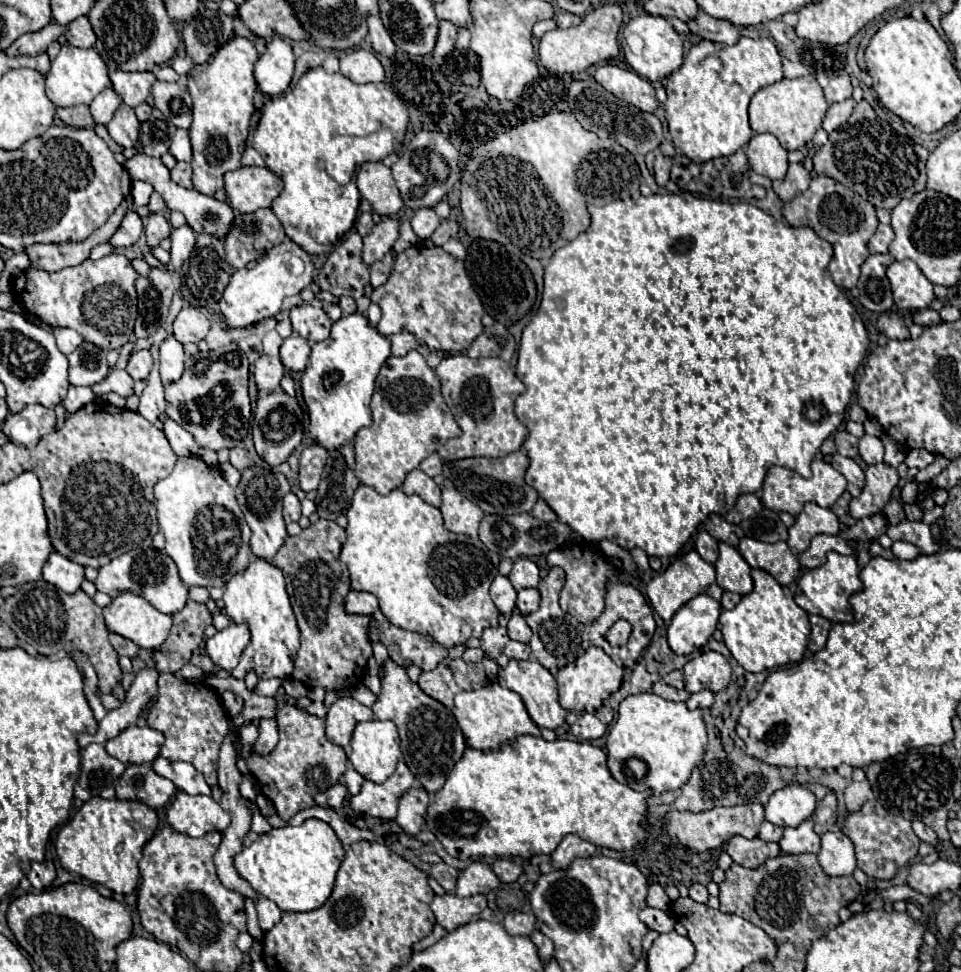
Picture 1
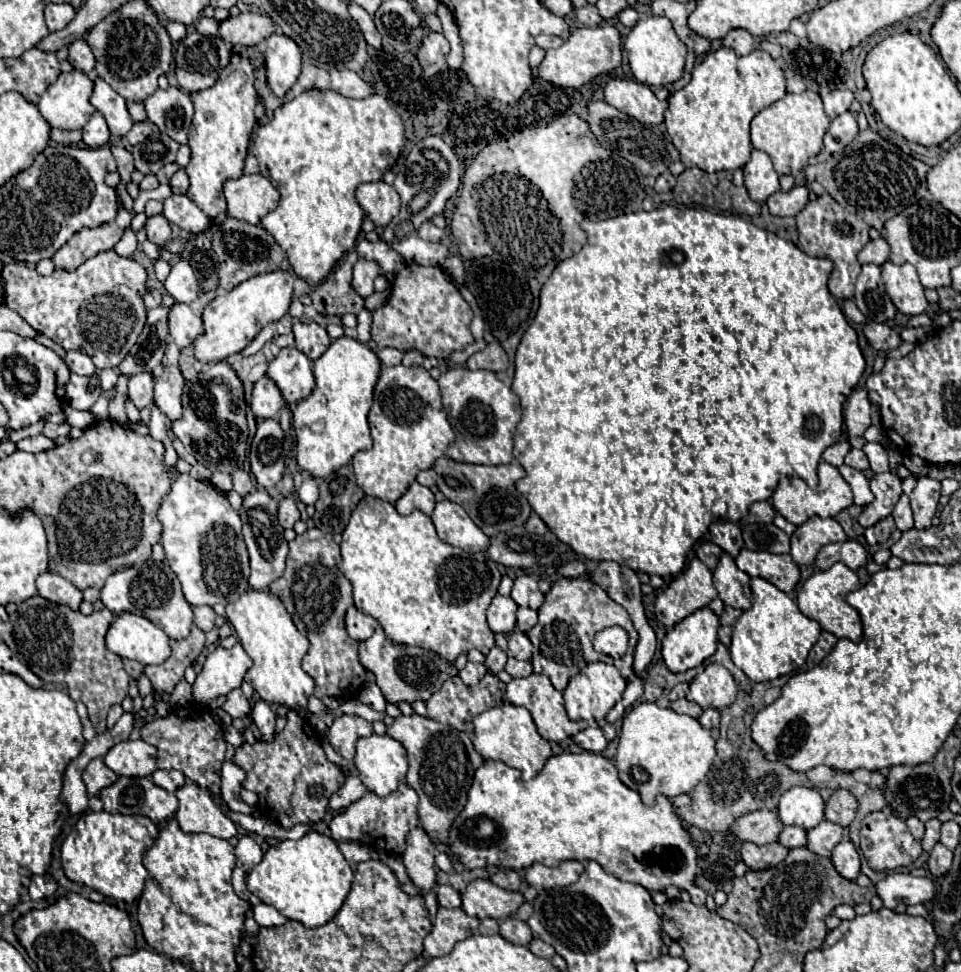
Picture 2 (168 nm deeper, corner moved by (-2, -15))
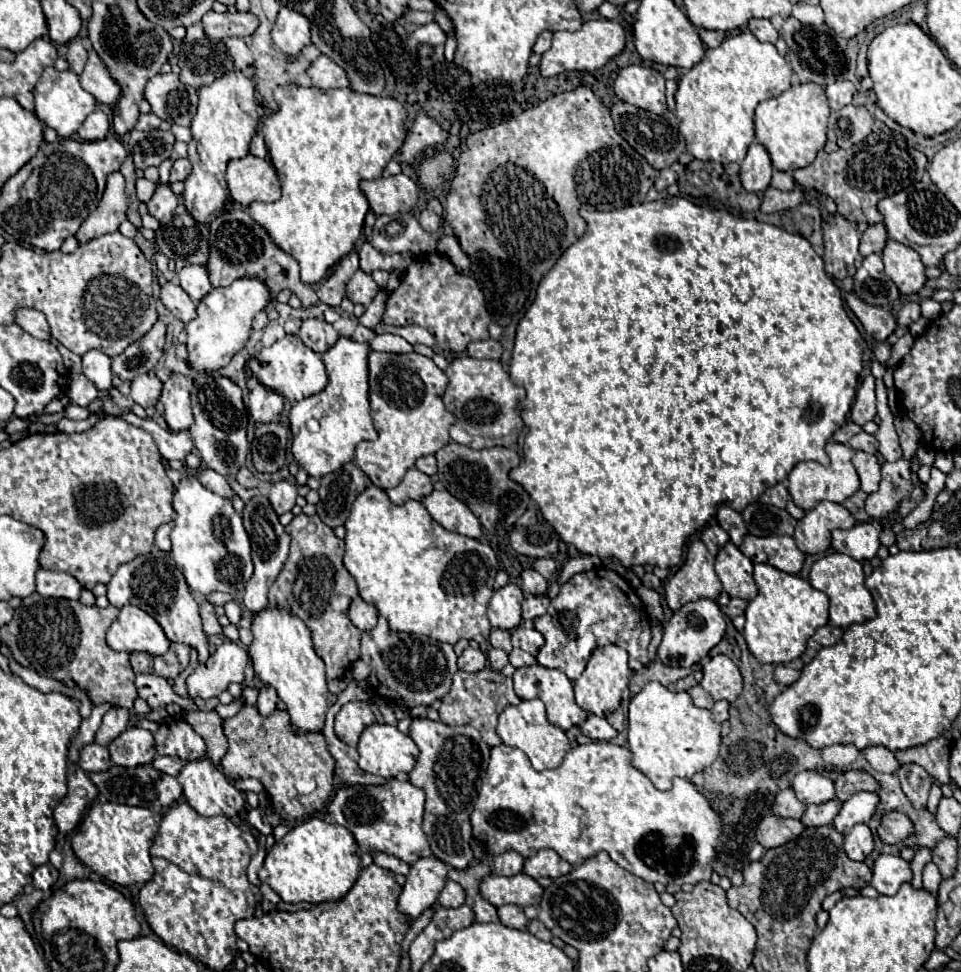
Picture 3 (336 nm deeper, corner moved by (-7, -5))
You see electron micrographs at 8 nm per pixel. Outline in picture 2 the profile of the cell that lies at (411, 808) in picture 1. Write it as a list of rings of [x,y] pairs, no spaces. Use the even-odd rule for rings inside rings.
[[[414,828],[406,838],[406,852],[402,854],[402,864],[406,866],[406,872],[412,880],[412,884],[420,890],[420,894],[428,894],[434,890],[436,882],[436,870],[434,870],[434,856],[436,846],[426,836],[424,828]]]

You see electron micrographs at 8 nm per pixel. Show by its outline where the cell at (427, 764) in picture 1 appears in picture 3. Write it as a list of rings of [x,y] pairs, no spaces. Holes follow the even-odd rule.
[[[413,718],[409,726],[409,736],[419,748],[419,758],[415,768],[409,772],[409,782],[423,788],[427,794],[423,832],[429,838],[431,852],[445,864],[465,870],[471,860],[471,824],[469,814],[477,800],[479,776],[489,762],[489,746],[483,742],[479,730],[471,724],[449,726],[441,720]]]

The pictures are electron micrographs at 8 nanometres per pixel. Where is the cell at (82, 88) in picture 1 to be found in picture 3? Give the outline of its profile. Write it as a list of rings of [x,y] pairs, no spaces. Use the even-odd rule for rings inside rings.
[[[53,66],[43,70],[39,82],[35,84],[35,114],[49,128],[53,128],[59,134],[59,138],[73,136],[87,118],[87,114],[91,114],[93,110],[95,110],[95,98],[81,88],[79,76],[73,70],[59,72]]]

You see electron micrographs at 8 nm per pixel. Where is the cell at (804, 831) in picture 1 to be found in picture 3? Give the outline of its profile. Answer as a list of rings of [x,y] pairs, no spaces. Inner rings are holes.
[[[859,792],[853,794],[839,810],[839,814],[833,820],[835,830],[839,830],[841,834],[847,834],[847,830],[851,830],[855,824],[861,822],[869,822],[869,818],[875,814],[879,796],[875,792]]]

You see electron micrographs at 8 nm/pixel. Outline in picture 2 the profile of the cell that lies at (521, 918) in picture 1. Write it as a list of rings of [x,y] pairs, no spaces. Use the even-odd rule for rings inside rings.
[[[508,916],[506,920],[500,922],[500,936],[518,946],[528,946],[532,940],[530,926],[526,922],[518,920],[516,916]]]

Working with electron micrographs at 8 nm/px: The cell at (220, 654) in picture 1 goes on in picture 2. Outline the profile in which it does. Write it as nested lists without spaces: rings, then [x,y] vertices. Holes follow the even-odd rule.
[[[236,644],[230,650],[218,646],[206,656],[202,672],[192,684],[192,698],[196,702],[210,704],[220,696],[226,696],[230,690],[240,688],[250,666],[252,660],[244,652],[242,644]]]

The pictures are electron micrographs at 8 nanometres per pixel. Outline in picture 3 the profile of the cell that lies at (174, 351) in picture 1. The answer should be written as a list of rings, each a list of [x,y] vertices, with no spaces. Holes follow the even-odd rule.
[[[171,374],[163,382],[159,400],[165,406],[165,420],[171,430],[187,430],[193,424],[187,378],[183,374]]]

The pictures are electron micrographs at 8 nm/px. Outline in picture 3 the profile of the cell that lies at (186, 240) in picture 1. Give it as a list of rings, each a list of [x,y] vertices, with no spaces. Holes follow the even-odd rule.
[[[185,264],[181,270],[177,270],[177,278],[179,278],[181,288],[191,296],[191,300],[193,300],[195,304],[213,288],[205,266]]]

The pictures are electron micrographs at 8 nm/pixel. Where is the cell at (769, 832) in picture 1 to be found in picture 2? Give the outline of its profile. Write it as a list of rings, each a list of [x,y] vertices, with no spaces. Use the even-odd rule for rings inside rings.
[[[786,826],[782,830],[782,836],[778,838],[778,842],[786,844],[788,848],[798,848],[798,846],[806,846],[808,838],[806,838],[806,830],[800,826]]]

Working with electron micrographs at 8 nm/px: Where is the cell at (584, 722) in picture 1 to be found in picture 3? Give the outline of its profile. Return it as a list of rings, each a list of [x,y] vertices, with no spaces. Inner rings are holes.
[[[589,714],[579,728],[591,740],[611,740],[617,736],[617,730],[605,718],[599,718],[595,714]]]

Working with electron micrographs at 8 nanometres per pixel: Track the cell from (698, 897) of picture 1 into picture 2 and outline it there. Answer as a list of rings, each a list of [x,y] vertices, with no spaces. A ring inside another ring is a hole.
[[[594,752],[580,754],[560,754],[552,756],[542,772],[532,780],[522,780],[520,770],[510,768],[504,762],[486,760],[482,768],[478,768],[472,788],[468,792],[468,804],[454,820],[454,828],[450,830],[452,852],[460,856],[460,862],[466,868],[514,868],[522,870],[532,866],[534,862],[542,862],[544,866],[558,866],[564,860],[596,860],[604,872],[614,874],[618,880],[634,882],[644,886],[646,890],[664,890],[666,886],[676,886],[686,890],[694,904],[706,904],[706,892],[694,884],[698,850],[694,840],[678,818],[676,808],[670,798],[658,796],[654,806],[646,806],[640,800],[640,792],[628,788],[616,772],[612,760]]]

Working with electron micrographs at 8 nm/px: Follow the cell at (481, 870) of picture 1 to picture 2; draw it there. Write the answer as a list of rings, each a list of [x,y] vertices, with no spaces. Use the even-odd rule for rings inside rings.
[[[474,880],[462,894],[462,908],[466,910],[466,914],[480,920],[486,916],[502,920],[516,914],[522,904],[524,896],[520,892],[504,890],[490,880]]]

